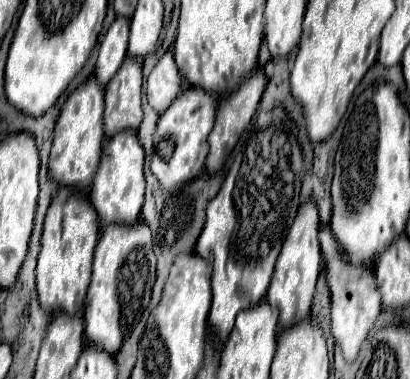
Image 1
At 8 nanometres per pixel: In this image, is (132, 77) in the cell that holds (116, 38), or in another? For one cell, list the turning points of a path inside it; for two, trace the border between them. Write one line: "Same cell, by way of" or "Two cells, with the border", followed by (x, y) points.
Two cells, with the border (104, 88), (108, 85), (108, 82), (111, 82), (111, 79), (116, 75), (116, 70), (120, 69), (120, 66), (123, 64), (123, 61), (128, 56)

